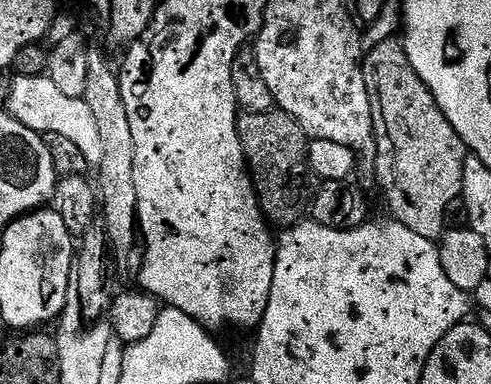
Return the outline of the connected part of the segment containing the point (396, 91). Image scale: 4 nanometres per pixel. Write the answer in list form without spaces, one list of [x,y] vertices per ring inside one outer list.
[[[392,39],[381,43],[375,49],[366,50],[363,58],[363,72],[371,78],[371,89],[375,96],[375,105],[381,120],[381,129],[387,132],[391,140],[391,149],[395,152],[395,182],[387,193],[387,205],[391,208],[390,216],[400,221],[413,235],[421,235],[432,243],[438,242],[445,232],[447,211],[453,199],[463,196],[462,175],[465,171],[465,159],[469,156],[465,144],[453,131],[453,123],[445,119],[441,107],[437,107],[437,99],[421,83],[421,75],[413,71],[409,63],[409,55],[403,50],[403,42]]]

